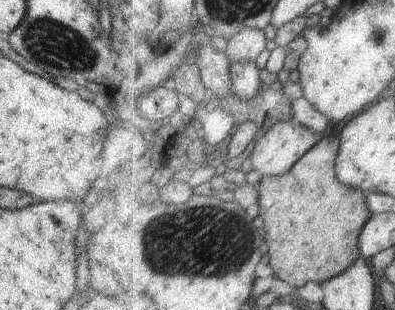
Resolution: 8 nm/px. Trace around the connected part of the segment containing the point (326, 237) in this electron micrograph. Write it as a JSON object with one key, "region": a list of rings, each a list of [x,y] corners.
{"region":[[[325,137],[287,174],[265,177],[259,184],[260,200],[263,204],[263,218],[267,222],[267,234],[271,244],[275,276],[294,288],[309,282],[321,284],[344,274],[363,255],[360,239],[365,226],[373,219],[374,213],[368,204],[368,194],[362,189],[345,185],[338,178],[337,162],[341,153],[342,138]]]}

